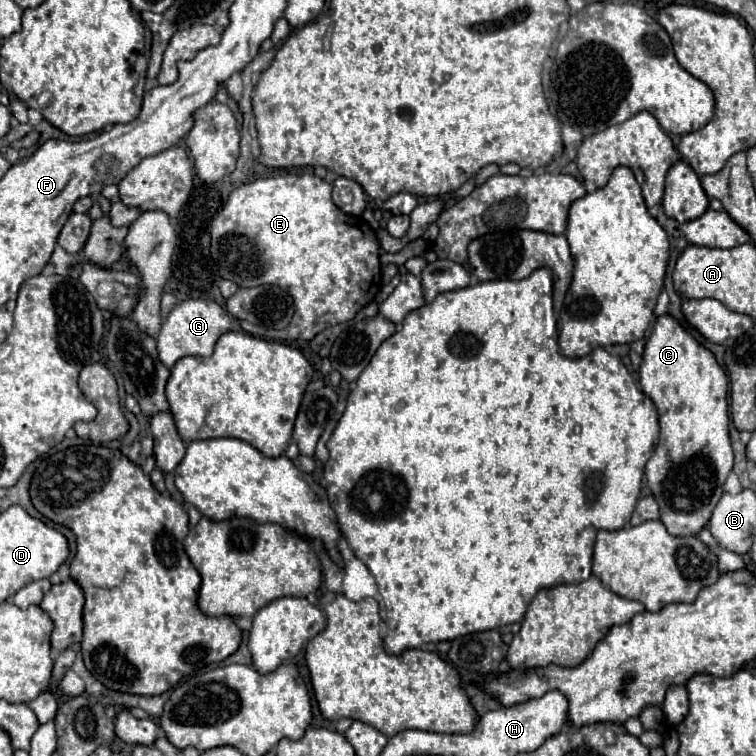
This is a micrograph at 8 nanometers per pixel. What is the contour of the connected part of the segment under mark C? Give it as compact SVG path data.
M662 315L656 319L640 365L642 391L654 401L660 415L660 439L654 455L646 463L646 481L654 499L660 505L660 521L670 535L698 535L722 497L722 487L732 471L732 447L730 447L730 417L728 417L728 379L722 367L716 363L712 351L700 345L676 319Z

